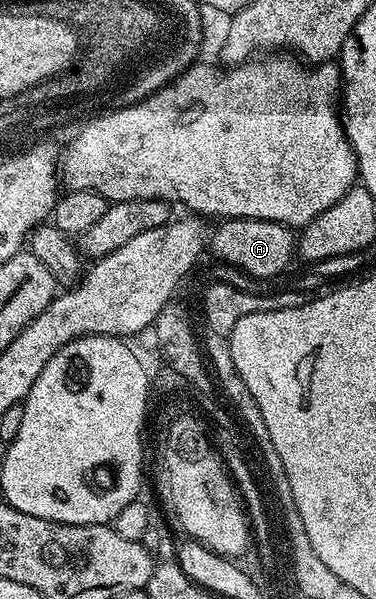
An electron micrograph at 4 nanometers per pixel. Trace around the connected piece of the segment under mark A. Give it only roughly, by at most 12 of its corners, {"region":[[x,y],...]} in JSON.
{"region":[[232,218],[212,230],[222,262],[274,278],[296,258],[293,229]]}

